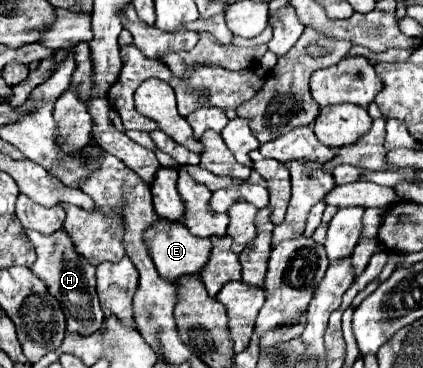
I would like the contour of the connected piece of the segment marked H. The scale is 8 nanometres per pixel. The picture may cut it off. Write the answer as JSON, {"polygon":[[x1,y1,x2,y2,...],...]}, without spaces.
{"polygon":[[26,230,26,234,32,240,36,254,38,254,32,270,38,272,38,278,46,284,48,292,62,304,62,310,64,310,66,322,68,322,68,332,76,332,80,336,98,332,102,326,104,314,100,310,98,296,96,296,94,266,90,266,86,258,76,254,74,244,64,230,54,232,52,236,42,236,40,232,34,232,34,230]]}

